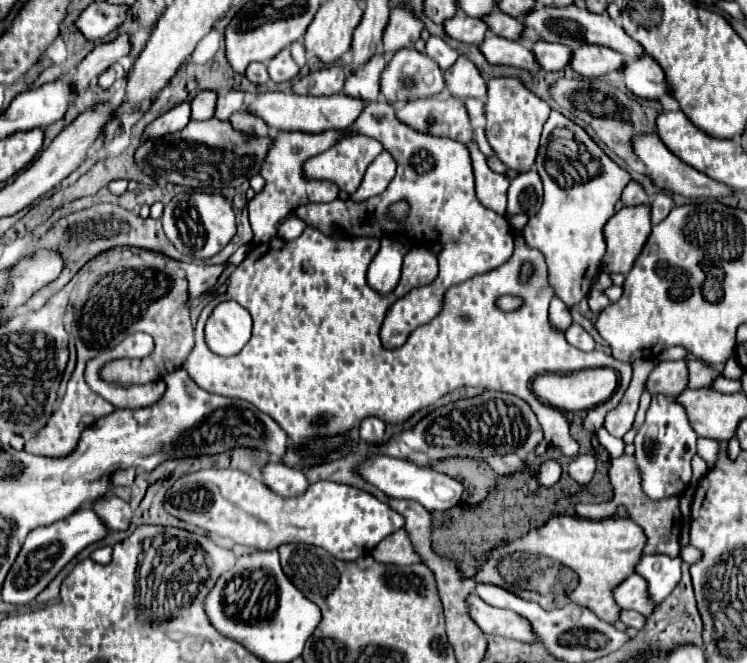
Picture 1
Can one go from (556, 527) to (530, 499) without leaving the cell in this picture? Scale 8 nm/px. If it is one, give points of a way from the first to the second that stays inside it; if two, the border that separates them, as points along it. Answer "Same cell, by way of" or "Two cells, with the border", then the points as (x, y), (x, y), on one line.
Two cells, with the border (499, 546), (525, 537), (531, 530), (541, 528), (541, 526), (544, 526), (555, 516), (575, 516)

